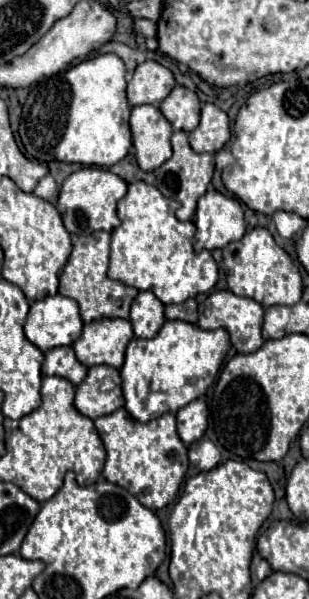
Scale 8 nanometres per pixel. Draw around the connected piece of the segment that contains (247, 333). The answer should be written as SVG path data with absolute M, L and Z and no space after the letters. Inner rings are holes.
M213 291L199 305L199 321L201 329L227 329L231 335L231 343L239 353L253 353L263 345L261 325L263 325L263 307L249 297L239 297L233 291Z

